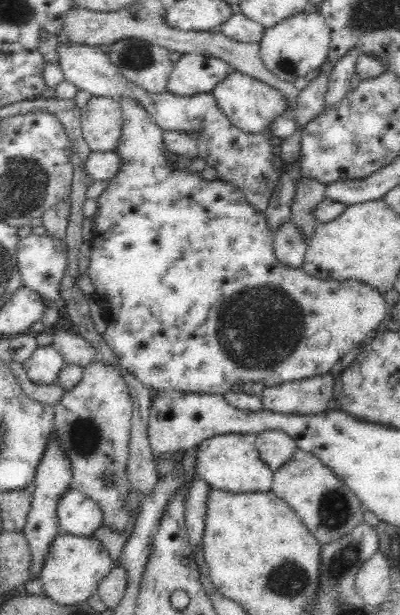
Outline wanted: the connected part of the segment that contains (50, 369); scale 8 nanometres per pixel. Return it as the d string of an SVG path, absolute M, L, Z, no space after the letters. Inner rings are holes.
M53 344L37 346L29 359L24 361L27 377L31 381L47 384L56 381L64 359Z

